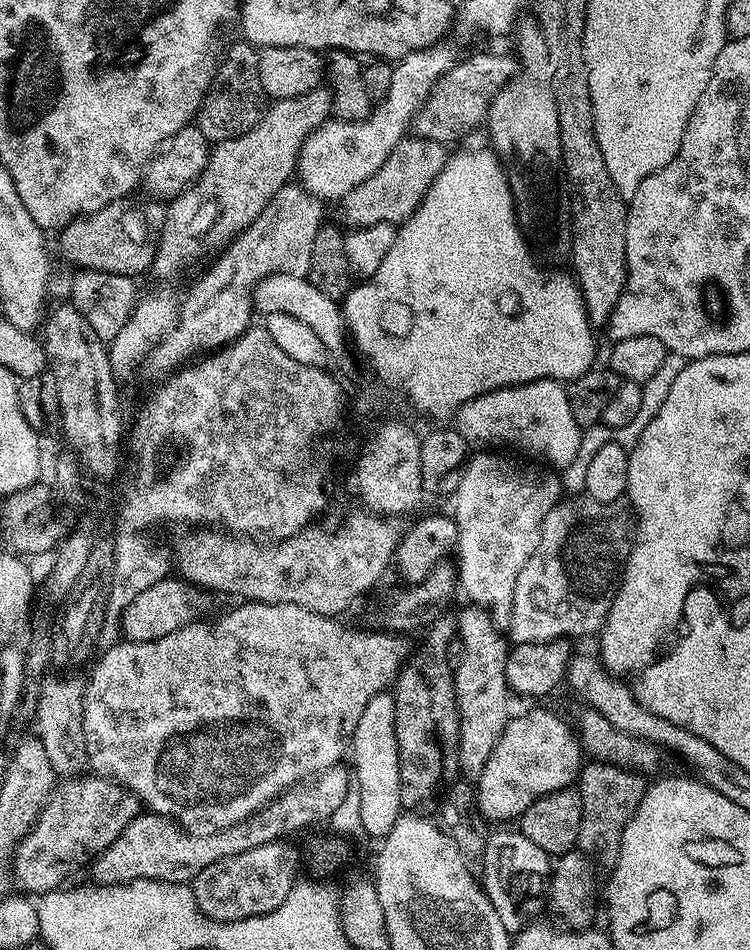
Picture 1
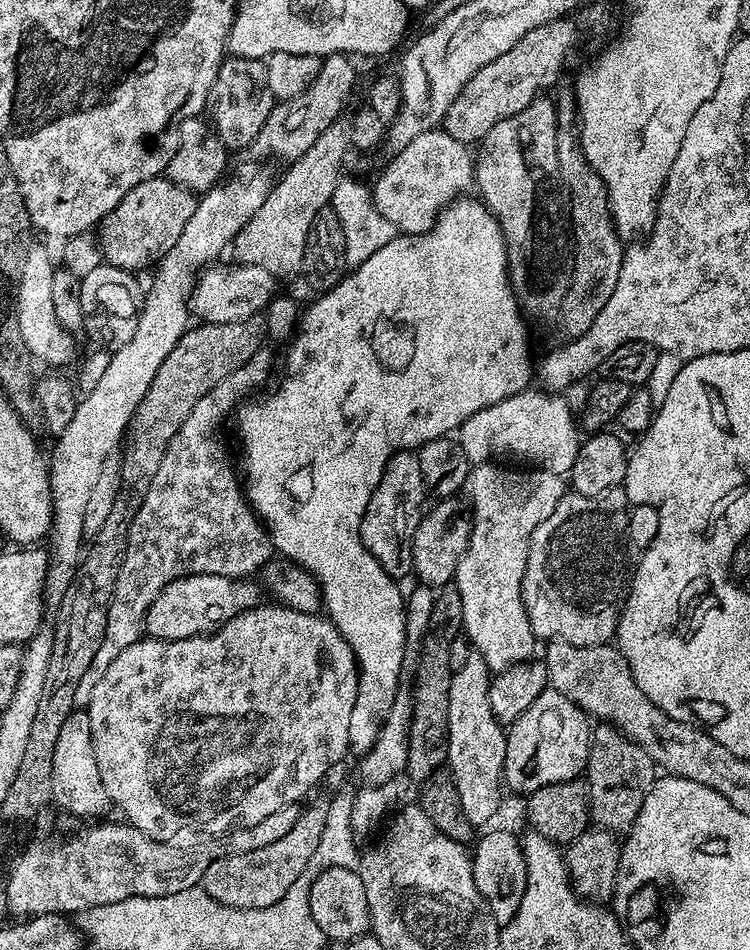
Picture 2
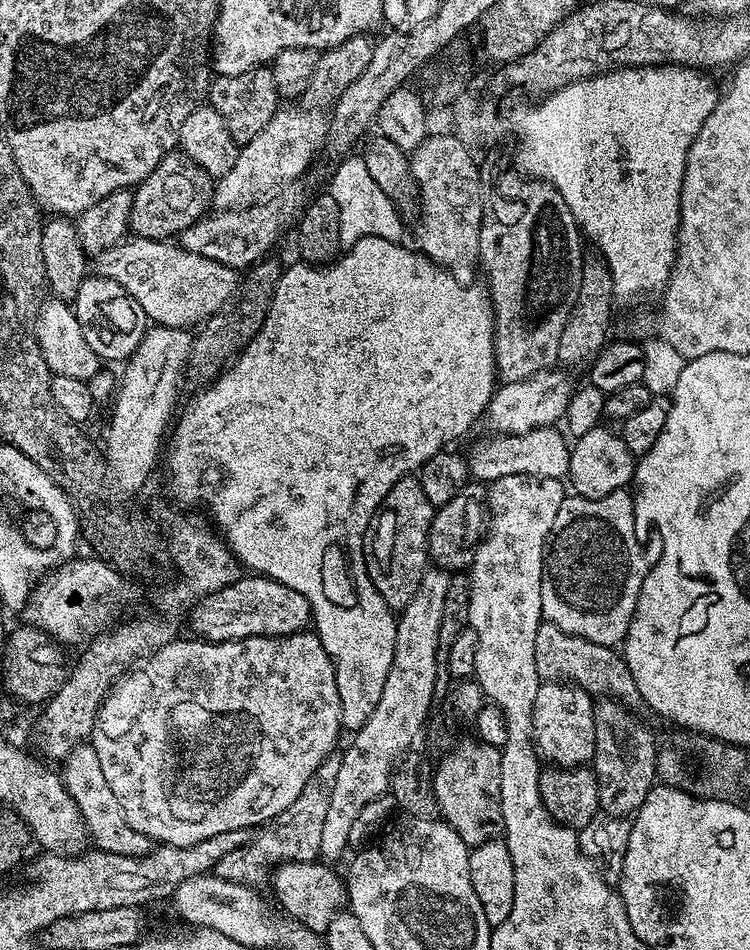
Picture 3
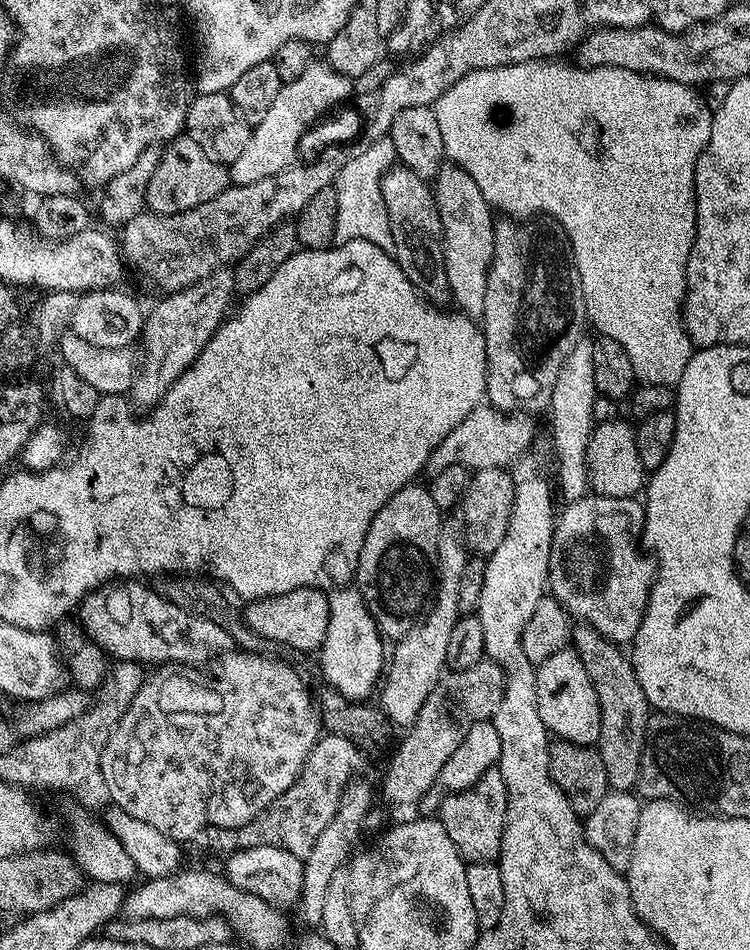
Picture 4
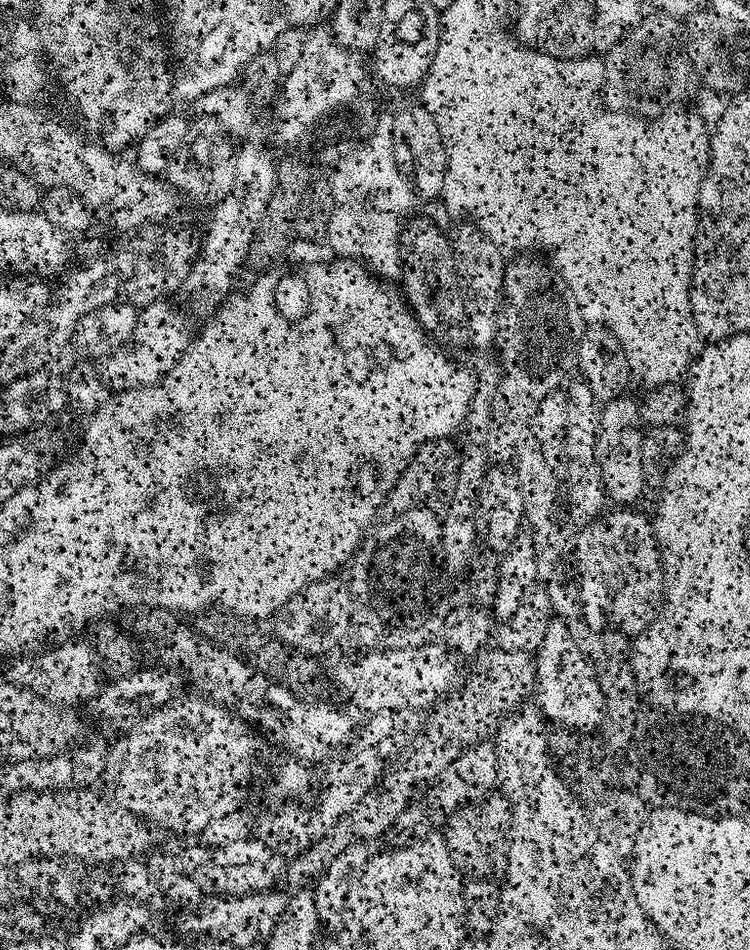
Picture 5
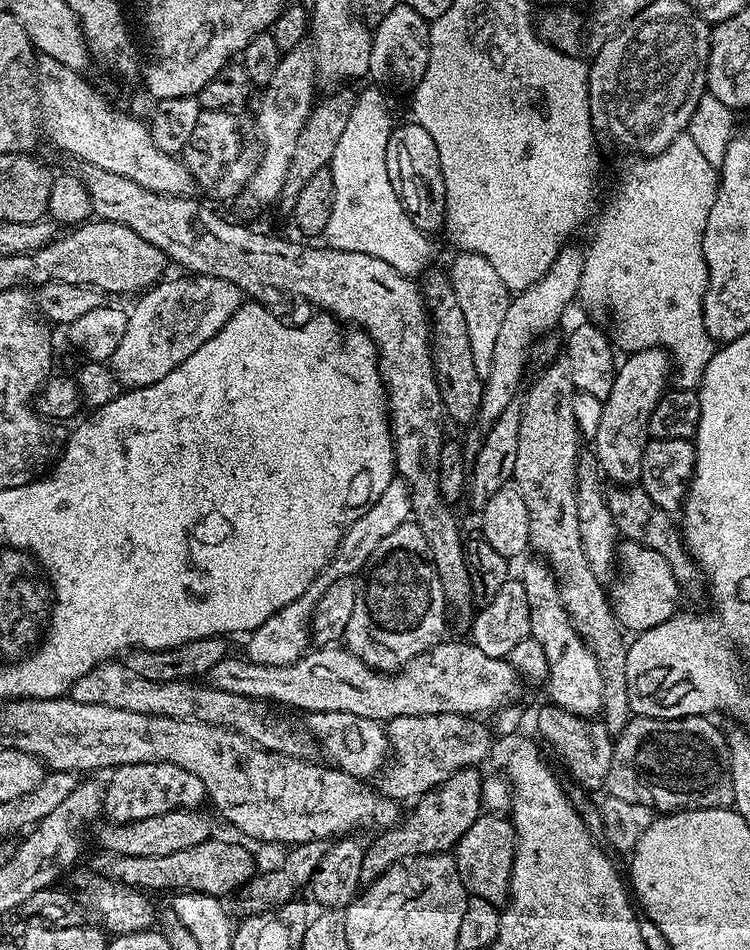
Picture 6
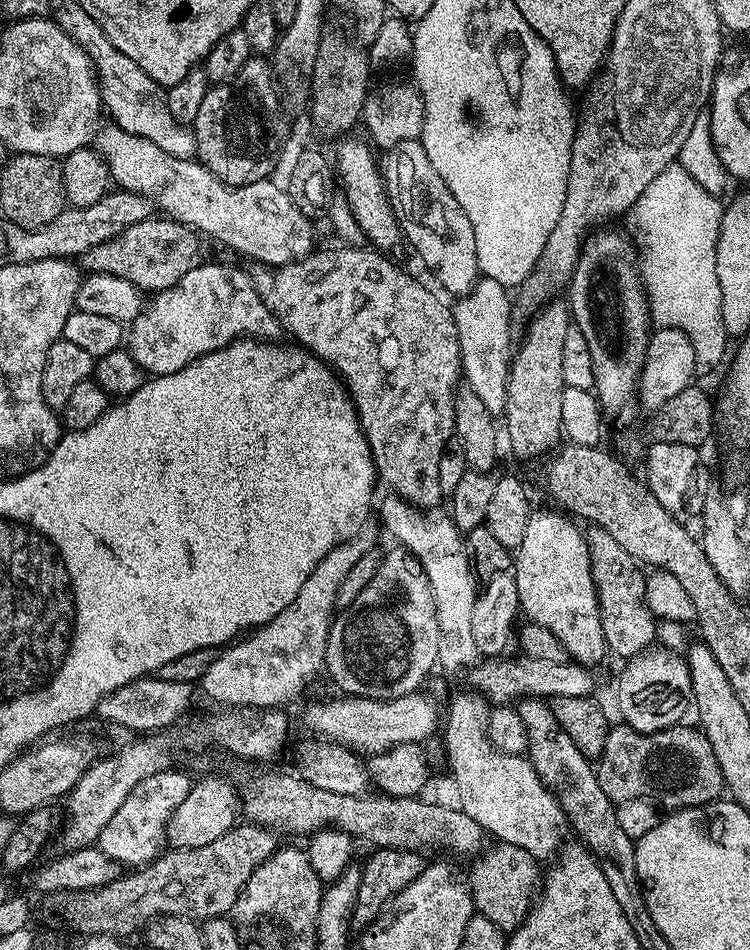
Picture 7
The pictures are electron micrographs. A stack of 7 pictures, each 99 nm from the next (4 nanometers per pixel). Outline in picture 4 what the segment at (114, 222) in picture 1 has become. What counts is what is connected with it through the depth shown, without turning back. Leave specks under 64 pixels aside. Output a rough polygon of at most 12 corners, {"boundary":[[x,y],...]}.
{"boundary":[[195,135],[163,145],[147,211],[182,214],[229,187]]}

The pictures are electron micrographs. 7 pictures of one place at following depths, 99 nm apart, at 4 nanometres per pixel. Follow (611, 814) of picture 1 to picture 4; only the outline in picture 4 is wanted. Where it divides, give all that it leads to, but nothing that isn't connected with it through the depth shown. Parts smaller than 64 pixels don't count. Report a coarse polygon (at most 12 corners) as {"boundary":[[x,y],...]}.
{"boundary":[[580,622],[570,644],[602,714],[608,787],[636,788],[650,705],[629,653]]}

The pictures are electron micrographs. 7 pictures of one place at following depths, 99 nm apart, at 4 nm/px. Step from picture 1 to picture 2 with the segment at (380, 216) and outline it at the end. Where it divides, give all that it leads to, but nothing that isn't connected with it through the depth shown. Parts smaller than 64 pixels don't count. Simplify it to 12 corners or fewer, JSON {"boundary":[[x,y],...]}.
{"boundary":[[418,134],[372,197],[406,236],[436,225],[474,184],[469,145]]}

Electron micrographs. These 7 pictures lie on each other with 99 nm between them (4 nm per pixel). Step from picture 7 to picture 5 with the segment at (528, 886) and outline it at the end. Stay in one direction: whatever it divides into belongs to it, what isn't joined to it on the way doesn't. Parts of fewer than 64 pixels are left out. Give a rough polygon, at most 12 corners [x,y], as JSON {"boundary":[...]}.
{"boundary":[[493,794],[442,829],[461,877],[496,880],[508,865],[512,807]]}

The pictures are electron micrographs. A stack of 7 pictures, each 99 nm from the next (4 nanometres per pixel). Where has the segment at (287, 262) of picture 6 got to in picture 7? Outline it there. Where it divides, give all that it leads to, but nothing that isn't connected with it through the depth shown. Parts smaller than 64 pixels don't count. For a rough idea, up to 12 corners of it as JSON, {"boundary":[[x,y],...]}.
{"boundary":[[371,247],[256,266],[340,377],[376,475],[436,510],[452,308]]}

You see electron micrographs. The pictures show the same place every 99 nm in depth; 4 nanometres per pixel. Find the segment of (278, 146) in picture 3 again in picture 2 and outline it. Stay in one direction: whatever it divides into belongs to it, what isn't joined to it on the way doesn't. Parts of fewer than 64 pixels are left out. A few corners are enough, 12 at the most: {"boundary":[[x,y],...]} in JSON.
{"boundary":[[246,165],[197,199],[138,326],[109,355],[47,465],[44,599],[62,602],[83,518],[159,366],[190,327],[197,277],[274,183]]}

